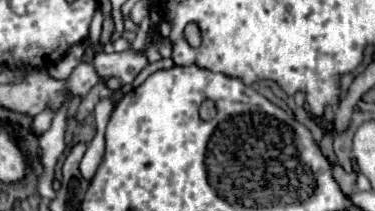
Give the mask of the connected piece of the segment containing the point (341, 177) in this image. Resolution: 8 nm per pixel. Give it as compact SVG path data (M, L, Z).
M339 164L333 166L333 178L339 184L339 188L343 190L343 194L353 194L353 184L355 184L355 174L347 174Z

